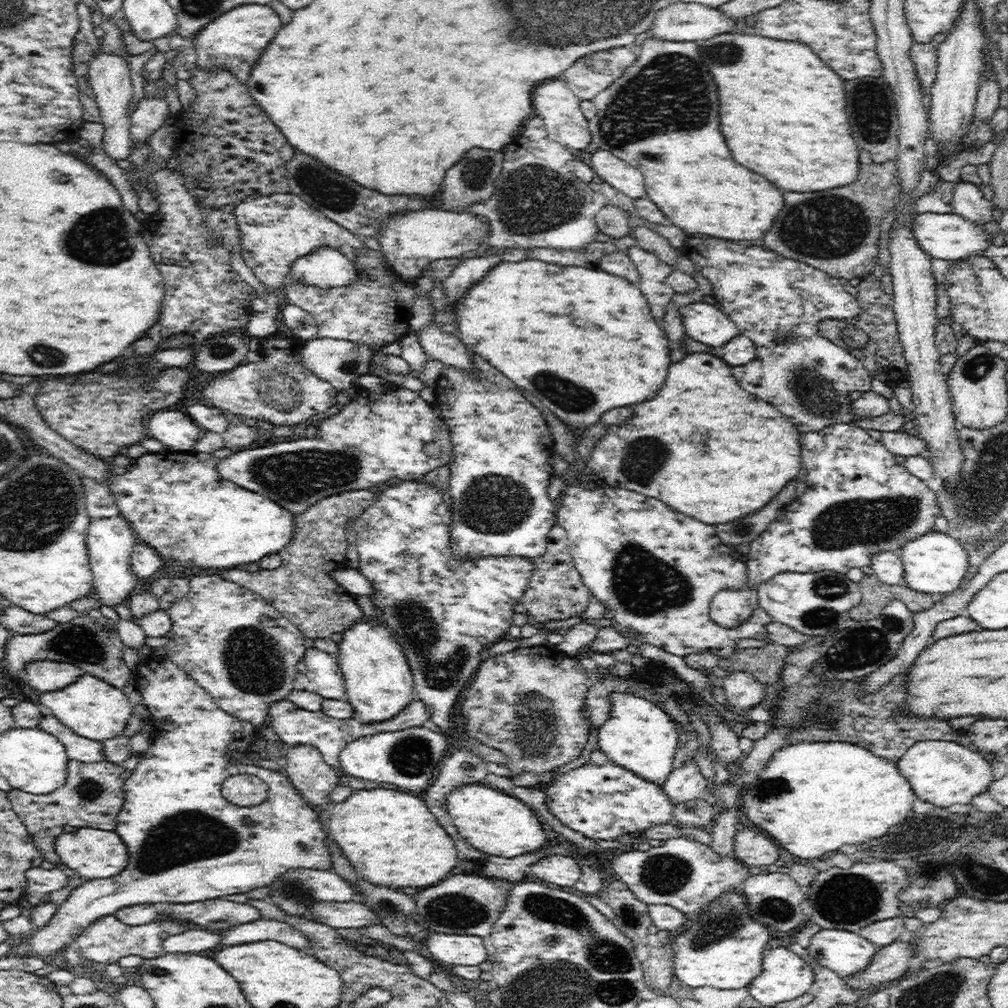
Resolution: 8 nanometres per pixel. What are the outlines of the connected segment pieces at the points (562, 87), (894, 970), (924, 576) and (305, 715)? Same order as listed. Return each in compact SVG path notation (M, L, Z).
M548 80L546 84L540 84L538 88L534 88L534 96L532 96L536 115L543 119L545 129L552 140L570 149L591 150L592 140L589 121L580 110L580 101L580 98L562 80Z
M914 939L909 942L894 942L888 946L878 947L870 966L852 978L845 978L846 985L864 993L867 991L867 988L862 986L865 983L876 986L906 976L908 963L916 956L914 948L916 948Z
M931 531L916 540L906 543L901 550L903 562L904 584L925 594L940 594L946 596L960 586L968 572L968 552L953 533Z
M289 698L274 701L270 705L269 715L271 716L271 726L284 746L294 747L302 744L317 748L323 759L336 769L339 767L340 751L357 738L364 736L360 720L354 719L354 717L344 720L335 719L326 715L322 709L312 712L294 704Z

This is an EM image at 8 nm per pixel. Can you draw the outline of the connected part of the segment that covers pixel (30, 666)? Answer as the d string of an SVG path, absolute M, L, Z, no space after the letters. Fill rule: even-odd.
M32 660L25 666L27 680L34 690L54 692L66 688L82 676L82 669L55 660Z

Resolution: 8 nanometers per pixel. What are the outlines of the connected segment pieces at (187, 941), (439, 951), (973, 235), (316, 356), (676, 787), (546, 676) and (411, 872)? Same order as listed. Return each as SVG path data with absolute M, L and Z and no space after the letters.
M189 929L164 940L164 953L188 952L198 954L221 944L221 933L206 929Z
M433 933L426 941L432 956L454 966L478 966L488 960L481 936Z
M923 212L912 220L910 227L916 235L920 248L928 253L931 259L958 261L984 252L992 243L988 239L988 233L984 231L983 225L963 219L956 213Z
M313 338L307 340L302 347L301 359L304 366L312 374L329 382L338 392L346 391L356 383L358 378L369 372L373 350L367 344L356 344L351 340L337 338Z
M694 757L684 766L674 769L661 786L674 805L677 802L704 797L705 792L710 787L706 782L706 777L698 769Z
M543 644L524 650L518 647L506 654L485 656L462 692L464 700L462 700L461 716L466 732L473 741L502 751L506 755L504 764L511 770L512 776L523 772L536 773L536 775L549 773L552 769L576 760L580 752L586 748L590 728L589 722L582 714L582 708L590 687L588 677L588 672L576 657Z
M382 787L361 789L354 791L348 800L333 803L329 812L329 834L344 850L358 876L372 884L395 889L412 886L420 890L438 884L440 880L444 880L444 874L448 874L456 866L456 846L452 838L442 828L438 828L438 820L434 818L434 814L430 814L426 804L418 796Z

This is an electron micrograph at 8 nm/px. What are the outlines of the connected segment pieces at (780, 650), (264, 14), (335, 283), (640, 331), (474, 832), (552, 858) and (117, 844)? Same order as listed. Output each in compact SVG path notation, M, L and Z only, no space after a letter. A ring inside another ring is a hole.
M768 644L758 648L736 649L728 657L729 670L751 672L762 684L772 686L780 681L786 665L786 647L781 644Z
M246 4L238 6L214 22L209 22L195 36L197 66L202 70L208 68L225 68L242 83L247 84L252 68L258 64L262 52L268 48L276 32L282 28L278 14L270 6L260 4Z
M323 246L300 256L290 266L289 282L302 281L306 285L331 289L352 284L358 278L357 268L338 249Z
M522 260L522 262L500 262L496 268L492 268L476 286L472 286L462 300L455 306L458 328L456 334L464 340L466 346L470 346L476 354L486 358L490 364L494 364L500 372L504 372L518 388L532 392L542 404L546 404L560 420L573 431L579 431L600 421L600 416L606 410L612 410L616 406L630 406L636 402L652 400L658 390L662 388L668 366L670 366L670 350L668 350L668 338L664 330L660 330L658 322L650 314L650 306L645 296L642 296L638 284L630 284L628 279L622 276L612 276L602 270L590 270L590 268L578 268L578 266L556 266L546 264L542 260Z
M470 784L470 786L458 787L450 796L448 796L448 812L458 828L458 832L478 850L486 852L486 854L496 854L496 856L520 856L526 852L536 852L538 848L542 848L546 844L546 836L544 830L540 826L540 820L534 816L532 808L512 796L506 796L504 791L494 790L488 786L480 786L480 784Z
M551 854L532 864L529 873L550 884L572 887L580 878L581 866L569 855Z
M77 827L73 832L63 832L54 840L53 850L66 866L80 874L82 878L110 878L120 874L128 864L128 848L116 831L99 828Z

